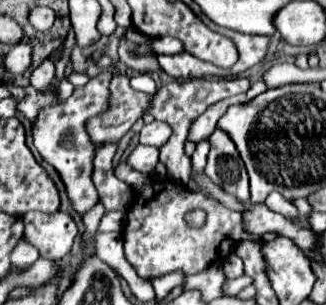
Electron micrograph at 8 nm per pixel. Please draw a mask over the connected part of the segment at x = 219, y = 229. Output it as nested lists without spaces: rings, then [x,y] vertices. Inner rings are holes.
[[[119,163],[115,167],[115,175],[137,187],[139,191],[133,195],[131,207],[127,211],[127,225],[123,229],[123,243],[125,243],[125,257],[137,269],[139,277],[151,281],[159,275],[171,273],[175,269],[183,269],[185,273],[199,273],[213,261],[225,259],[235,243],[243,239],[259,239],[255,235],[247,235],[241,229],[241,213],[227,209],[215,199],[203,197],[201,193],[195,195],[187,187],[155,175],[145,175],[133,171],[129,165]],[[189,209],[205,209],[207,223],[201,229],[191,229],[185,223],[185,213]]]

